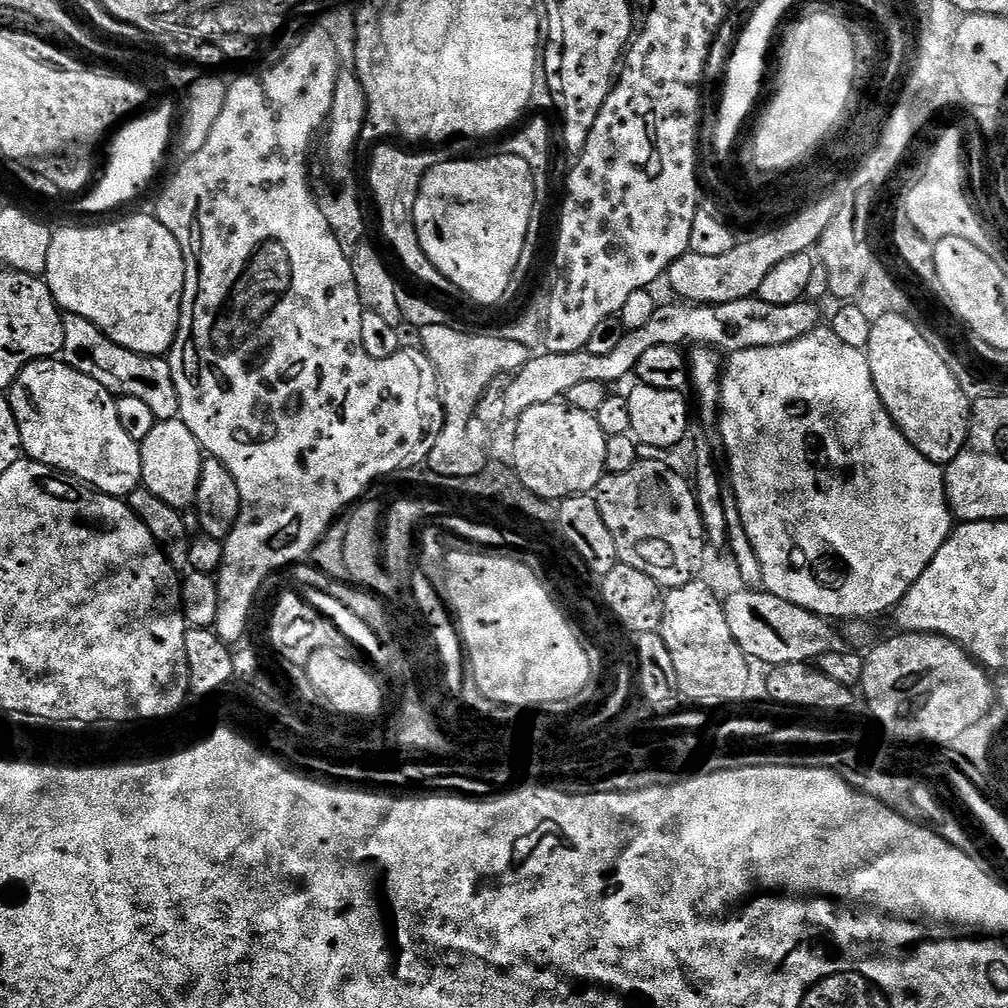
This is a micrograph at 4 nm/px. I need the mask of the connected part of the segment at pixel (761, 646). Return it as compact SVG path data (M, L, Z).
M741 587L723 601L726 622L734 642L749 661L767 666L778 664L806 664L819 661L821 656L833 651L832 628L827 619L794 602L786 602L767 590Z

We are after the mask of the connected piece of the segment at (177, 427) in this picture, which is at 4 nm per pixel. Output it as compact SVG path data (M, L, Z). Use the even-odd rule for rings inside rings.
M180 419L161 420L150 430L150 435L145 440L139 441L140 457L142 458L142 484L150 490L150 494L158 494L162 502L170 502L170 506L181 510L188 510L196 503L196 491L202 474L206 456L200 443L190 434L190 430Z

